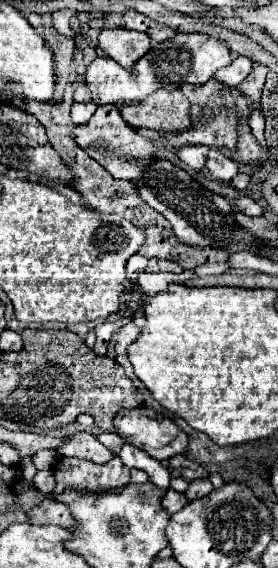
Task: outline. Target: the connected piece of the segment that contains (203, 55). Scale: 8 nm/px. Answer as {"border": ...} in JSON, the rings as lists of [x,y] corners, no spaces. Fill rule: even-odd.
{"border":[[[178,32],[174,38],[156,44],[134,70],[118,66],[112,58],[96,58],[86,70],[86,86],[96,104],[122,104],[132,100],[144,100],[160,88],[180,88],[182,84],[204,84],[208,82],[218,68],[224,68],[232,62],[230,46],[224,40],[218,40],[208,34],[184,34]]]}

